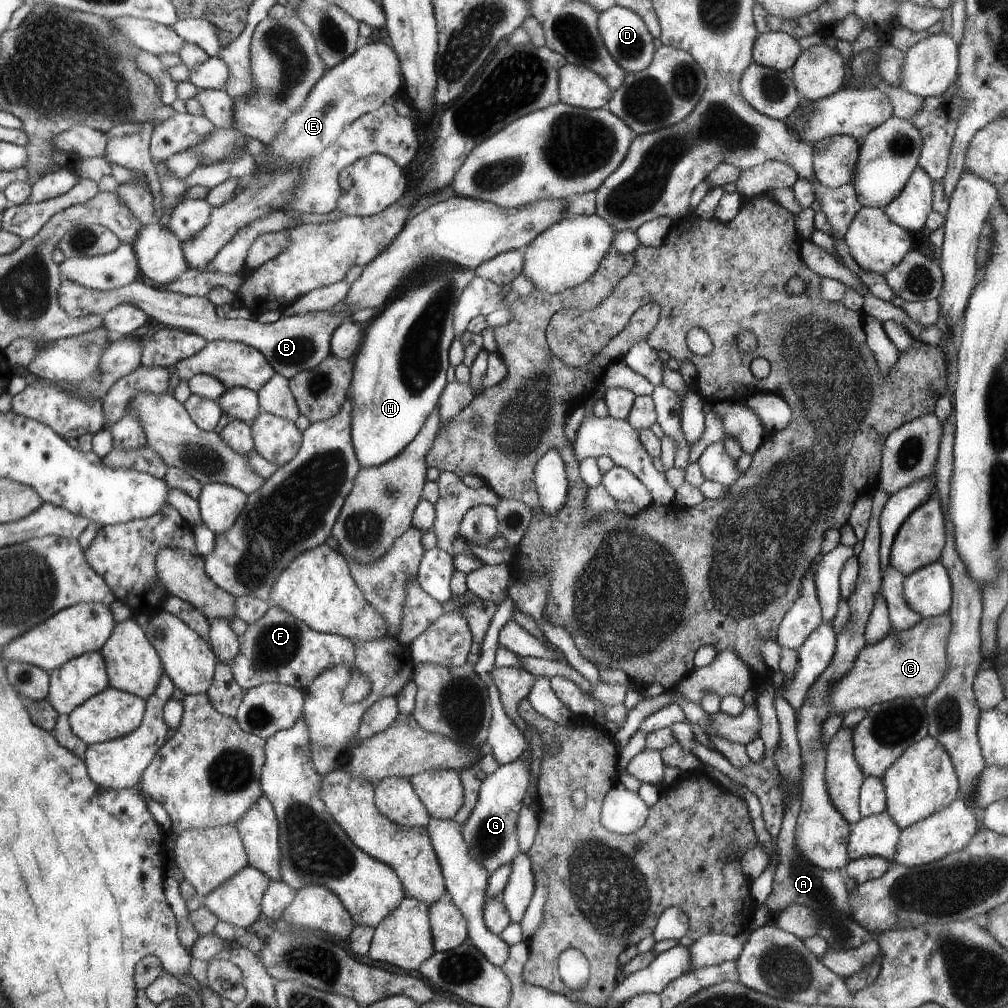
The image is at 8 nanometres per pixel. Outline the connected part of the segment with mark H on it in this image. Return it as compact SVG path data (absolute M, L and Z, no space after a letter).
M462 267L444 269L442 272L438 273L437 276L434 276L434 278L429 279L418 286L412 286L412 288L405 290L400 296L394 297L394 300L391 300L390 304L387 304L385 310L382 310L380 314L375 316L366 325L364 340L361 342L361 346L352 358L353 376L352 386L349 388L349 396L353 402L353 447L356 449L357 459L360 461L362 467L380 467L384 463L388 463L389 460L392 460L396 456L400 455L401 452L417 438L418 434L421 432L421 428L424 427L426 422L429 420L429 416L434 414L436 411L435 406L440 402L441 395L444 394L445 387L448 386L446 370L448 370L448 367L451 365L449 359L449 348L451 347L452 342L454 342L454 339L457 337L454 324L457 304L461 300L461 296L465 288L468 287L470 282L476 277L478 277L478 274L475 272L475 269Z

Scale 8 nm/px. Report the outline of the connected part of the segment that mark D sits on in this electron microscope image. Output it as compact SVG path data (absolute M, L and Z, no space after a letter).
M618 5L610 7L600 12L599 31L601 32L605 47L613 55L613 59L628 74L642 71L653 62L653 56L657 50L653 43L654 36L650 32L650 28L645 23L645 20L641 16L638 16L638 13L624 7L619 7Z

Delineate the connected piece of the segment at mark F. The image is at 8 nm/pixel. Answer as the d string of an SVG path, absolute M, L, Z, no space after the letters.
M271 605L266 614L249 624L246 632L237 639L240 652L231 666L236 682L245 691L262 683L282 683L304 692L317 676L329 668L347 664L355 669L357 648L350 637L310 628L278 605Z

